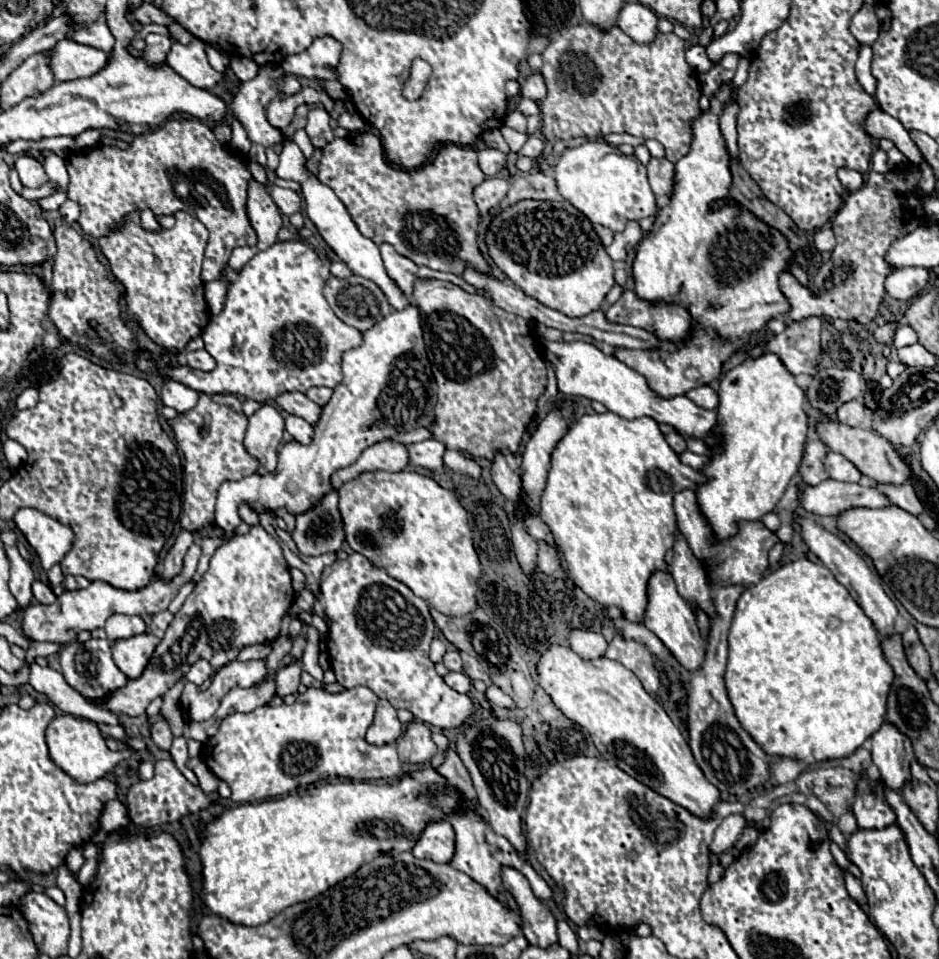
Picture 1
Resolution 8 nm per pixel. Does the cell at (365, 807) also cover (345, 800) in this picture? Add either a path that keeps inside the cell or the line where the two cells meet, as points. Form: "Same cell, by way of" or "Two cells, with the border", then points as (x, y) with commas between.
Same cell, by way of (355, 799)

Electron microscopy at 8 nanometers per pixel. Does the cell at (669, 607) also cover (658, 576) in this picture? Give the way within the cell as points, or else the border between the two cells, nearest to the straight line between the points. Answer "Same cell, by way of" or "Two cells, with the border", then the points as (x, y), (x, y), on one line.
Same cell, by way of (658, 588)

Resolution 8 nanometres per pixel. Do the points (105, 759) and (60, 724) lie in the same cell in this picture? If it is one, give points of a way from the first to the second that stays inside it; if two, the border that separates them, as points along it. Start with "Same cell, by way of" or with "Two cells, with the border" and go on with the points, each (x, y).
Same cell, by way of (70, 747)

